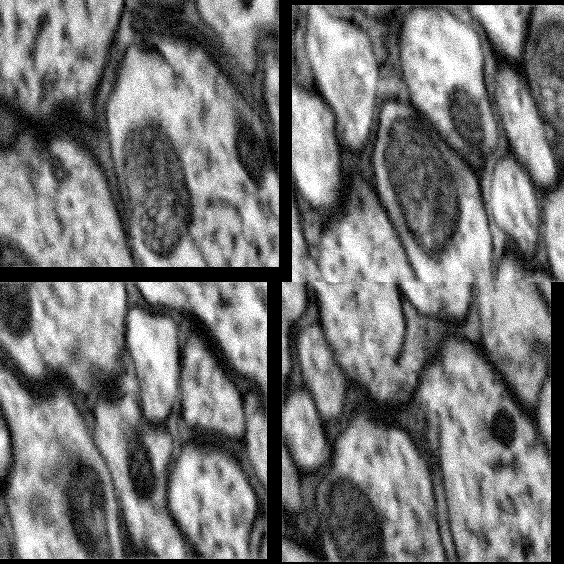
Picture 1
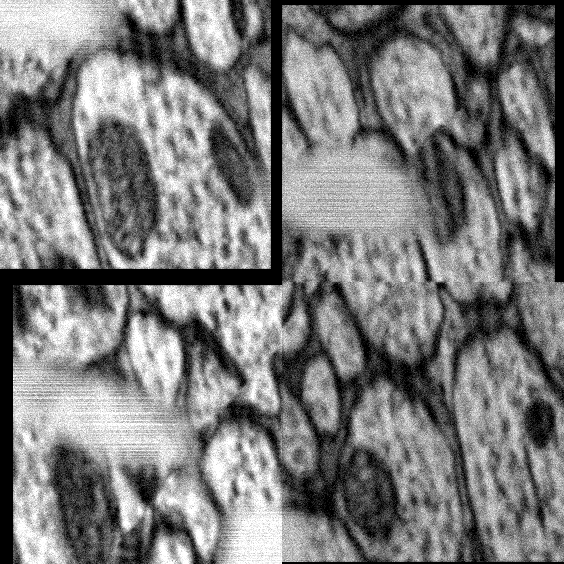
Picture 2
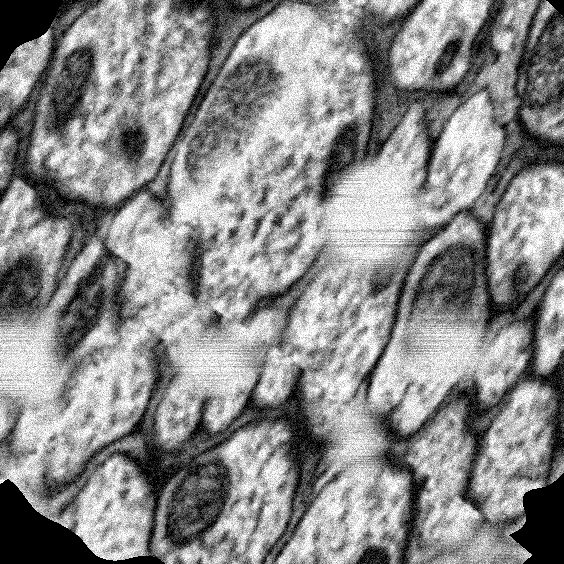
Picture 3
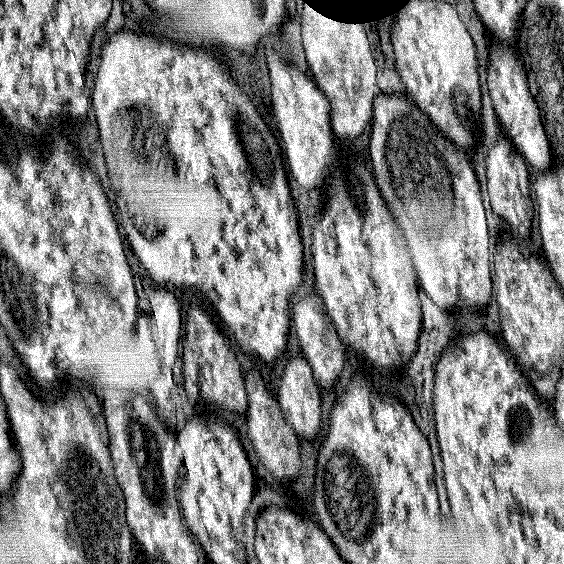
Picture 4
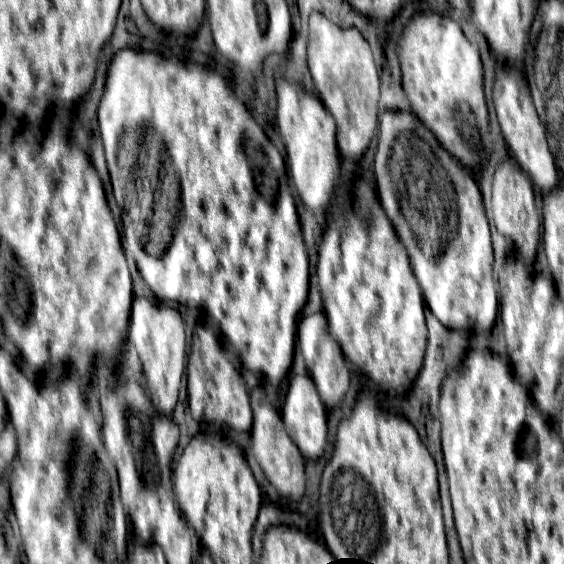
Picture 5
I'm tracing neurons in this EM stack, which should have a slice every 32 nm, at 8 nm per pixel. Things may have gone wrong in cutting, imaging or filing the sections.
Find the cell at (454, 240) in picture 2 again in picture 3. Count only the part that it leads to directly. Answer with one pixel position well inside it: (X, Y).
(444, 310)

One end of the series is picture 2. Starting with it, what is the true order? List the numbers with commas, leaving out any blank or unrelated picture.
2, 3, 4, 5, 1

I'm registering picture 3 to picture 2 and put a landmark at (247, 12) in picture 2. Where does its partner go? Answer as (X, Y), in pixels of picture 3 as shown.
(456, 61)

